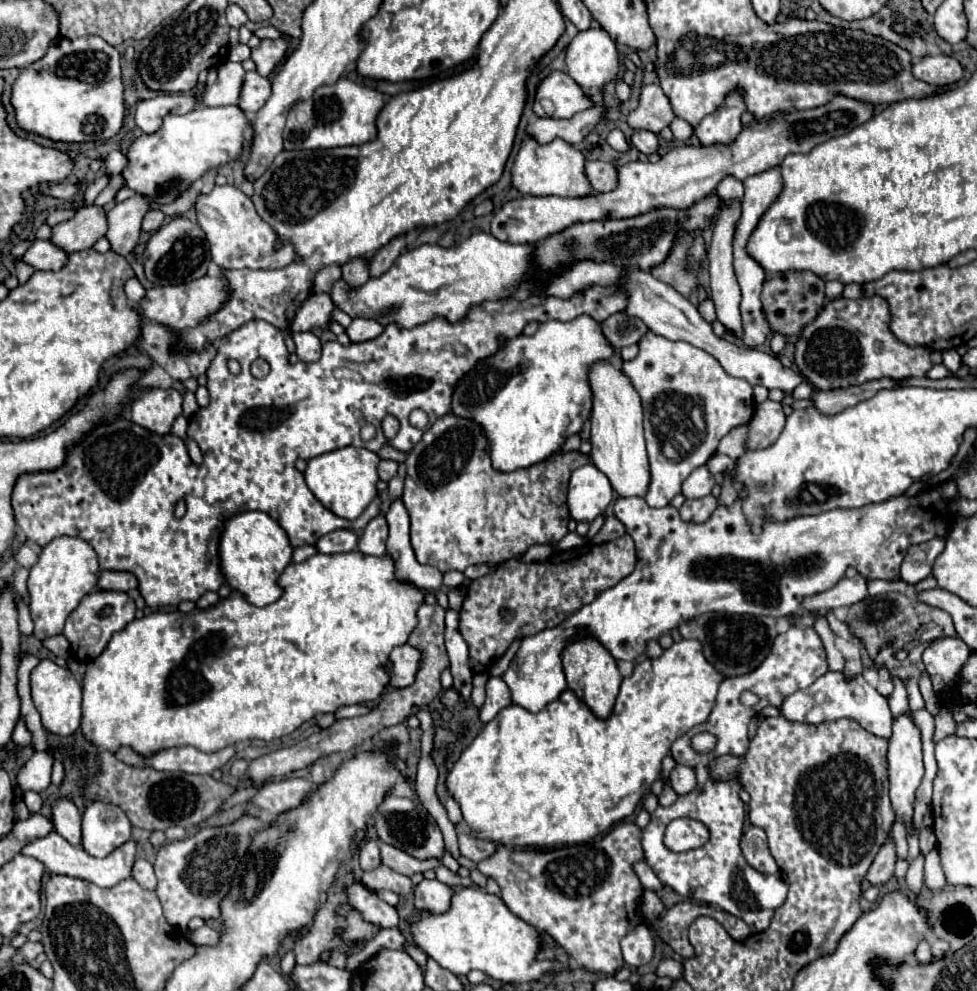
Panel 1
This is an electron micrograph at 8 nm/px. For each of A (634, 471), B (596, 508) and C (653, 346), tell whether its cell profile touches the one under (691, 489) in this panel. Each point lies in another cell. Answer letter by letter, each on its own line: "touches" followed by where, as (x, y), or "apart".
A: apart
B: apart
C: touches (688, 476)

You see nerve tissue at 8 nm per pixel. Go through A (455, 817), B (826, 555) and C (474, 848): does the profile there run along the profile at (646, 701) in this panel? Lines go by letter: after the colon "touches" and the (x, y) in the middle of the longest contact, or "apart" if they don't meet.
A: touches (460, 809)
B: touches (541, 708)
C: touches (479, 838)

